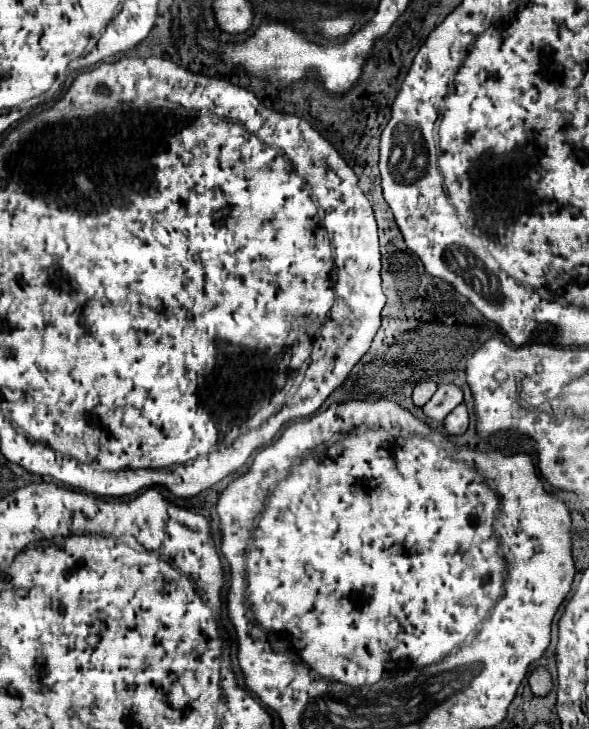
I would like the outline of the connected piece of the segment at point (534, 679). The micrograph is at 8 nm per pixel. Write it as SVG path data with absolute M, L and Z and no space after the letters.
M536 666L528 678L528 684L532 688L532 692L536 696L546 696L552 688L552 678L550 678L550 672L542 666Z

